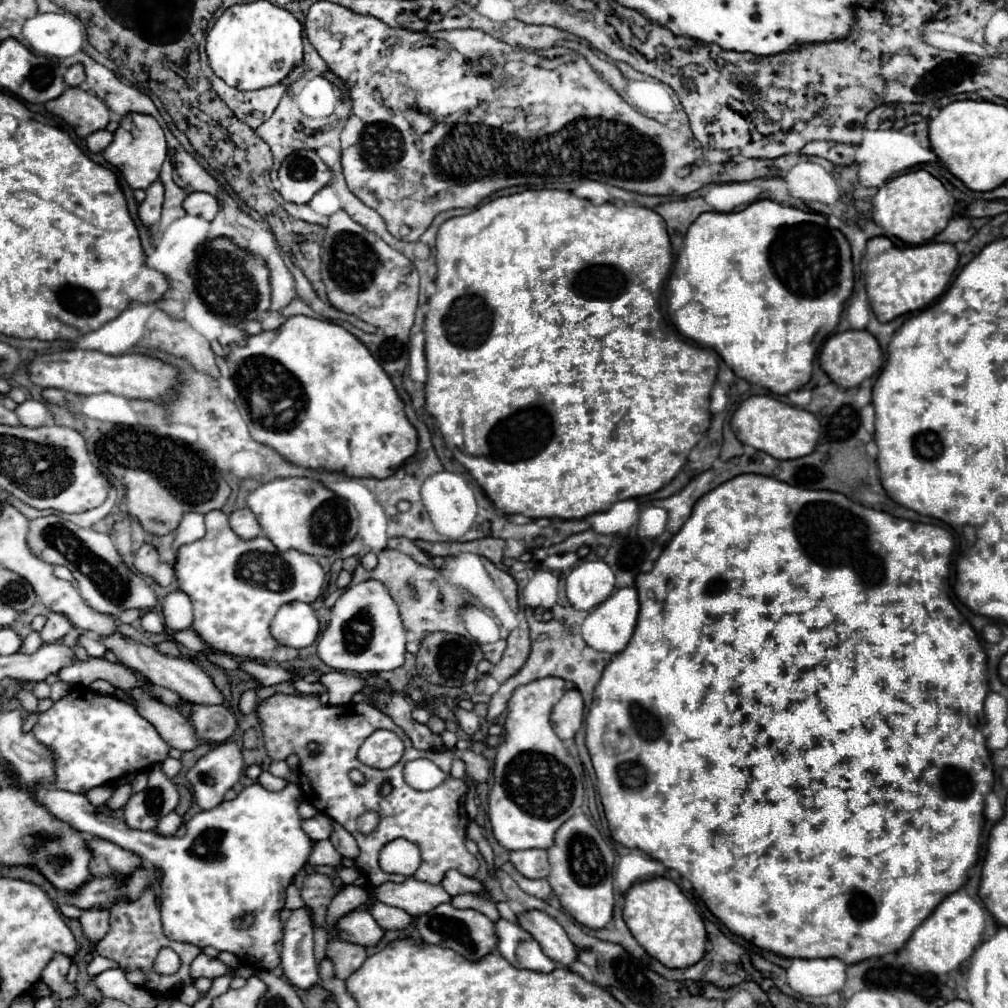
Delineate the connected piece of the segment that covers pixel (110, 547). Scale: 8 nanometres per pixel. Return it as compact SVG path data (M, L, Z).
M59 516L35 518L29 526L29 548L49 564L67 566L79 584L81 596L99 612L119 616L119 610L151 610L157 604L157 594L121 560L113 540L103 532L79 528L69 520L59 520Z

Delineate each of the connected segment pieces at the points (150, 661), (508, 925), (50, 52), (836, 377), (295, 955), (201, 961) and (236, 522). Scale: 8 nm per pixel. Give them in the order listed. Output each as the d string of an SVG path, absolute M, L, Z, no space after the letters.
M113 634L113 636L109 636L109 638L97 636L97 640L99 640L105 648L113 650L125 666L143 672L153 684L165 686L165 688L169 688L169 690L181 694L181 698L185 698L185 700L189 700L189 702L193 702L193 704L223 704L223 702L225 702L223 694L221 694L219 688L213 684L213 680L211 680L197 664L193 664L191 660L171 658L171 656L159 654L155 648L149 648L149 646L145 646L145 644L139 644L139 642L135 642L135 640L127 638L127 636L121 636L121 634Z
M501 918L499 922L495 922L495 934L499 938L497 952L507 962L511 962L511 966L545 974L555 970L557 964L543 954L541 946L519 924Z
M69 12L37 14L23 22L23 36L41 56L69 58L81 52L85 26Z
M847 330L847 332L837 332L827 338L819 354L819 364L829 374L829 378L841 388L855 388L863 380L871 378L883 366L883 352L875 336L869 334L867 330Z
M293 910L283 936L281 968L287 980L301 990L311 990L319 982L313 956L313 924L307 910Z
M199 954L193 962L191 962L191 978L217 978L217 976L223 976L227 972L227 966L217 960L217 958L209 958L205 954Z
M243 508L243 510L235 510L231 516L229 516L229 524L233 528L233 532L243 538L243 540L251 540L251 538L257 538L263 534L255 514L249 510L249 508Z

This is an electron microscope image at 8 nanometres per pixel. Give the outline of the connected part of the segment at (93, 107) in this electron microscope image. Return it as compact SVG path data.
M67 88L59 98L47 102L45 108L63 118L79 138L103 130L109 124L107 104L81 88Z

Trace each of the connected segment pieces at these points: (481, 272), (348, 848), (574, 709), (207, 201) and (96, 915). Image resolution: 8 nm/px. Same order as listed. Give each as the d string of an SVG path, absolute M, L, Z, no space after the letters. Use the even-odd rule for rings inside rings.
M525 190L519 194L511 194L511 196L501 196L495 200L489 200L481 206L477 206L475 210L471 210L465 216L455 216L445 220L439 226L437 232L437 278L435 278L435 286L437 292L429 298L429 310L425 316L425 354L427 354L427 382L425 382L425 408L427 412L437 420L437 426L443 434L445 446L453 452L455 460L481 484L483 490L487 490L485 494L489 496L489 500L505 514L523 514L527 518L561 518L561 520L573 520L573 518L587 518L589 514L595 512L605 512L611 508L611 504L619 502L619 500L629 500L629 498L639 498L639 496L647 496L653 494L657 490L661 490L665 484L669 484L677 472L683 468L683 464L687 462L687 456L691 452L693 446L697 446L697 442L701 440L703 432L709 428L709 394L711 388L715 384L717 378L717 358L711 350L705 350L701 346L689 344L687 340L683 340L677 332L665 332L665 326L661 324L659 328L659 308L657 308L657 300L661 296L661 288L669 276L671 270L671 242L669 242L669 234L665 228L665 220L651 208L639 206L639 204L593 204L585 198L577 198L573 192L567 190Z
M333 822L333 834L331 834L329 840L331 840L331 844L339 850L341 856L351 858L351 860L355 860L355 858L359 856L359 846L357 846L355 838L353 838L341 824Z
M567 690L563 698L557 702L553 716L553 730L561 740L569 740L583 724L583 698L579 690Z
M191 192L185 198L183 208L191 216L199 216L203 220L213 220L217 210L219 210L219 202L211 194L207 194L207 192Z
M95 908L93 910L85 910L81 914L79 922L81 922L85 938L97 944L109 930L109 912L107 910L95 910Z

